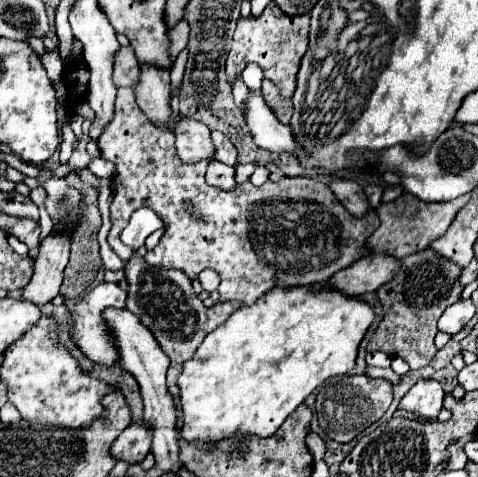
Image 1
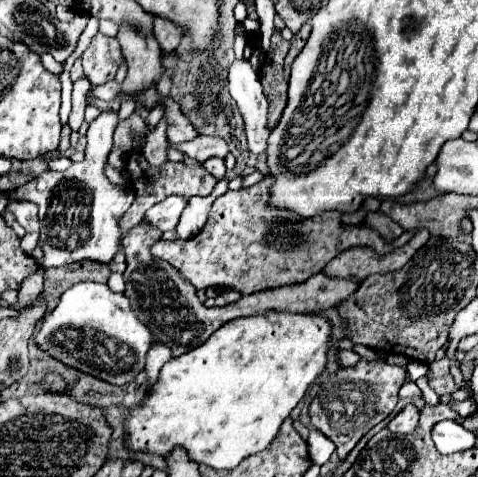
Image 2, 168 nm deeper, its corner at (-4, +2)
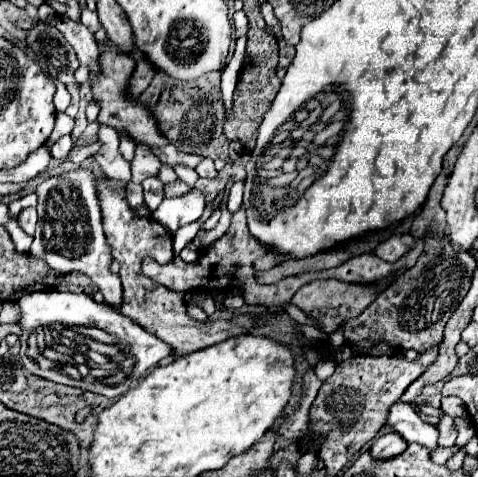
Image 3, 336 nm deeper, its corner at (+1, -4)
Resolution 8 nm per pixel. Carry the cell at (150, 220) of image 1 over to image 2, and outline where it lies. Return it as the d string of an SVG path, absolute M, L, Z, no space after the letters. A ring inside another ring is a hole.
M170 196L158 204L154 204L148 212L146 212L146 222L152 224L154 228L160 228L160 230L174 230L180 216L182 216L182 210L186 208L188 200L186 198L180 198L180 196Z

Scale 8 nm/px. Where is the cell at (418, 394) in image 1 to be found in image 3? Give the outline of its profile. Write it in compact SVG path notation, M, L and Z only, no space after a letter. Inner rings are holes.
M387 432L387 434L383 434L383 436L379 436L379 438L375 440L375 444L371 446L369 452L371 452L373 456L377 456L379 460L385 460L385 458L389 458L389 456L401 454L405 448L407 448L407 442L405 442L397 432Z

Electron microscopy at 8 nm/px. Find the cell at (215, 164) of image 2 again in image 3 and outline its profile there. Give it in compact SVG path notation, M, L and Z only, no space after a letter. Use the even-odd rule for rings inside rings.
M205 158L205 160L195 168L195 172L197 172L201 178L215 178L215 176L217 176L217 170L215 170L211 158Z

